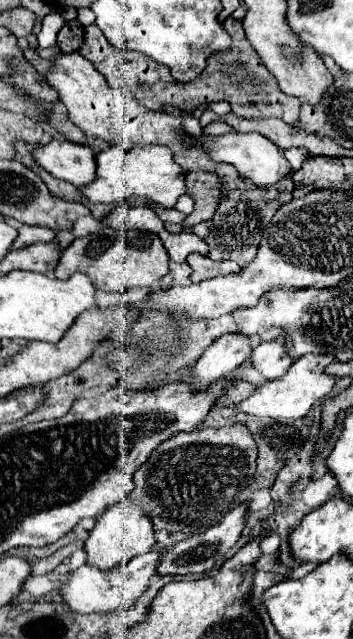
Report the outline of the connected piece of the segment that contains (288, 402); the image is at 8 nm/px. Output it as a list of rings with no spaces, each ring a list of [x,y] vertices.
[[[304,355],[298,361],[292,363],[288,373],[276,381],[268,381],[260,385],[248,399],[244,399],[236,409],[256,415],[256,417],[272,417],[272,419],[298,419],[304,417],[314,403],[318,403],[322,397],[330,395],[332,387],[336,385],[336,377],[326,373],[326,367],[334,363],[336,357],[330,355]]]

